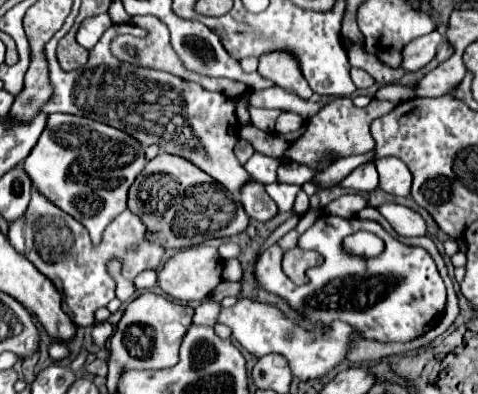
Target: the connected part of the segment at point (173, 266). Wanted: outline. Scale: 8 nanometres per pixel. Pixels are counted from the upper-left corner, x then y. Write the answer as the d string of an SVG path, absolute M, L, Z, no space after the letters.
M195 245L195 247L183 249L177 255L173 255L171 259L167 259L157 269L157 283L169 297L173 297L177 301L187 301L187 303L189 301L203 301L221 283L221 269L223 269L223 261L221 261L215 247Z

